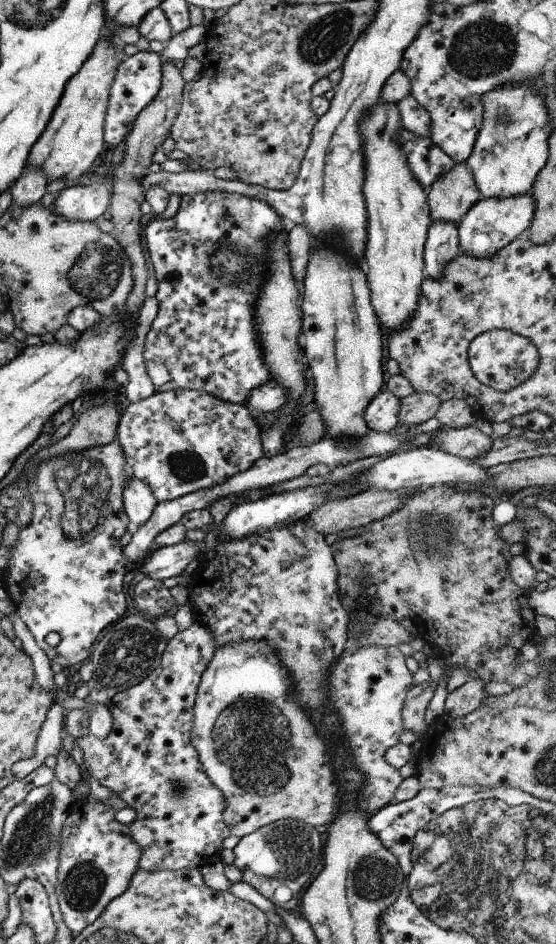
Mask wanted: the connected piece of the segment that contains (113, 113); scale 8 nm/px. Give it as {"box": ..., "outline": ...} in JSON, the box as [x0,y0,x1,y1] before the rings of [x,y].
{"box":[102,49,161,146],"outline":[[[147,49],[144,52],[137,52],[131,57],[124,57],[117,66],[113,82],[108,91],[107,109],[104,115],[104,126],[102,138],[105,144],[116,146],[127,132],[127,126],[135,120],[139,112],[155,98],[161,84],[161,60],[159,55]]]}

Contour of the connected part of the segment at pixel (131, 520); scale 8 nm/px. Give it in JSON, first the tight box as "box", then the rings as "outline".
{"box":[123,476,157,528],"outline":[[[130,476],[123,488],[123,511],[130,527],[137,528],[145,524],[156,504],[157,500],[153,498],[151,490]]]}

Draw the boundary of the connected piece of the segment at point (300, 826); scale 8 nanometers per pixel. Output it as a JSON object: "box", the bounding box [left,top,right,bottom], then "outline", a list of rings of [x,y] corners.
{"box":[232,818,323,910],"outline":[[[291,818],[279,819],[243,836],[232,852],[233,866],[241,872],[240,880],[283,910],[298,910],[301,890],[315,877],[323,862],[323,845],[317,830]]]}

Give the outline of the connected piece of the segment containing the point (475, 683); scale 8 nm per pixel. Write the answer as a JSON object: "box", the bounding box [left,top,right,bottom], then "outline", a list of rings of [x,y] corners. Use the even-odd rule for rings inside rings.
{"box":[444,678,487,717],"outline":[[[469,678],[459,688],[447,694],[444,701],[444,713],[450,717],[462,717],[479,707],[487,696],[484,691],[484,682],[479,678]]]}

